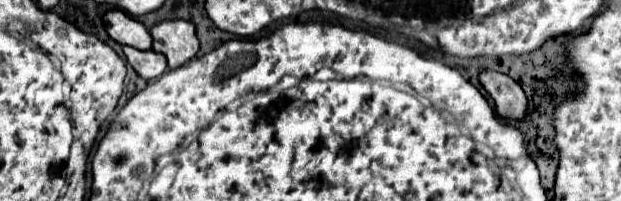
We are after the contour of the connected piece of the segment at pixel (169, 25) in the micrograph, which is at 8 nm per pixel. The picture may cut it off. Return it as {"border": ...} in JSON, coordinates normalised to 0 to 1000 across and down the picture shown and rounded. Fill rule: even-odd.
{"border":[[[258,104],[245,134],[242,164],[248,184],[245,244],[267,284],[274,343],[296,323],[319,264],[319,184],[306,104]]]}

